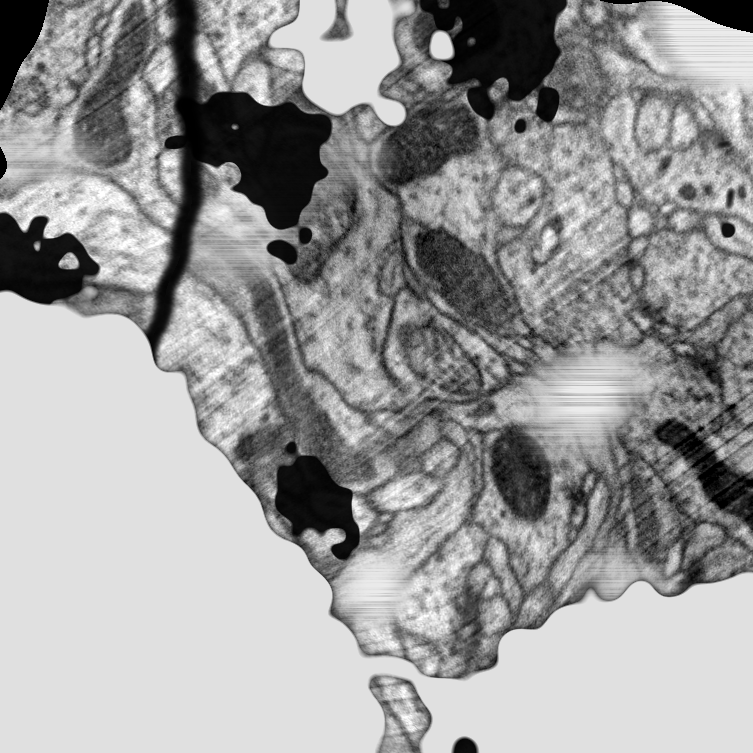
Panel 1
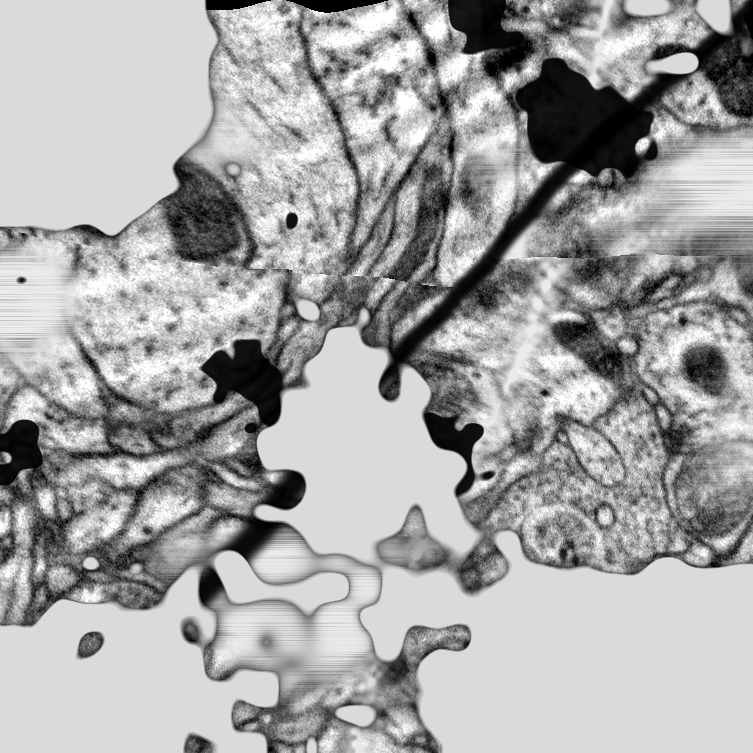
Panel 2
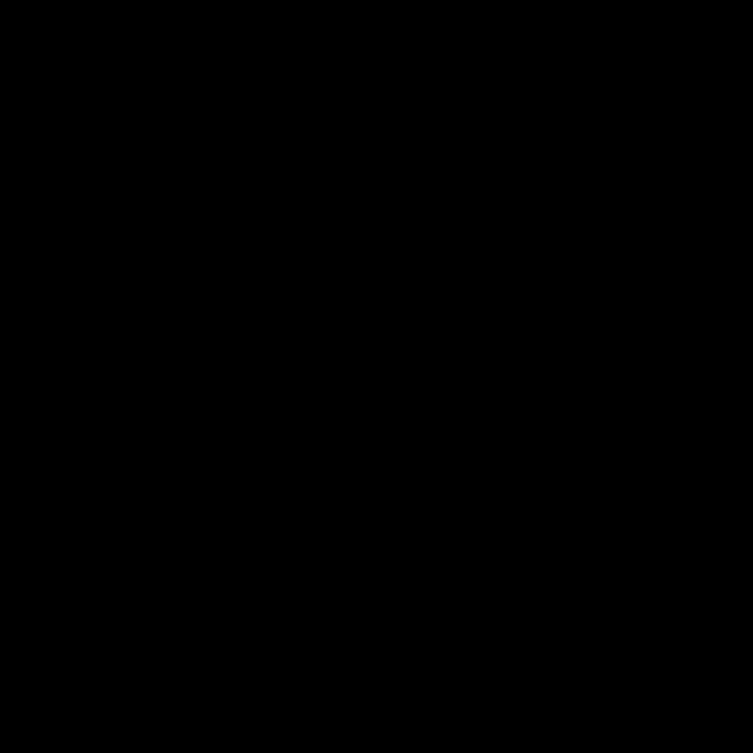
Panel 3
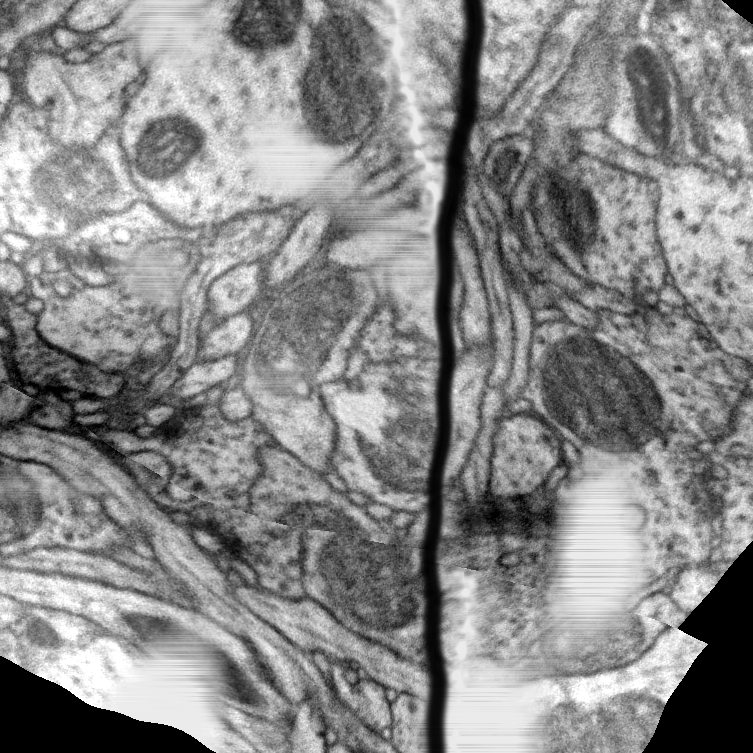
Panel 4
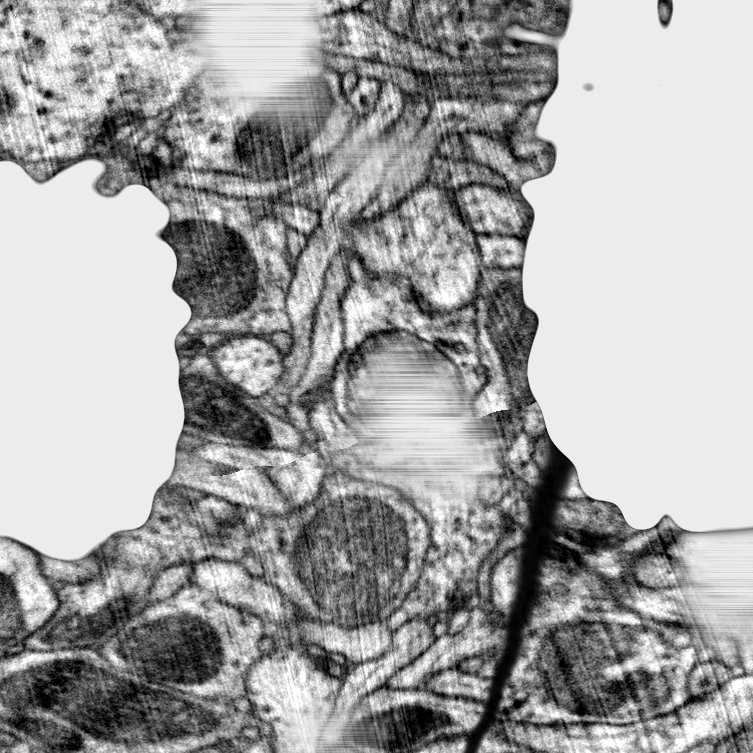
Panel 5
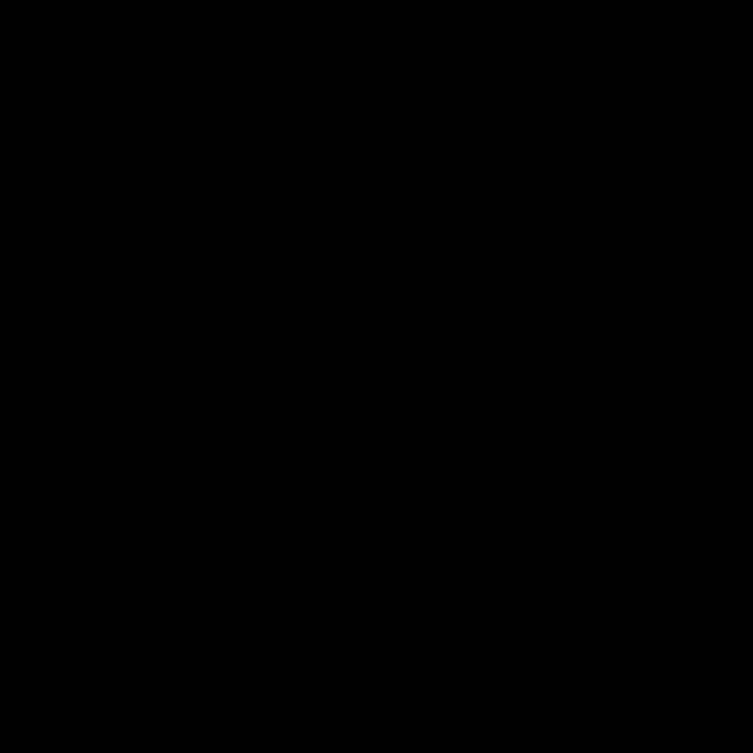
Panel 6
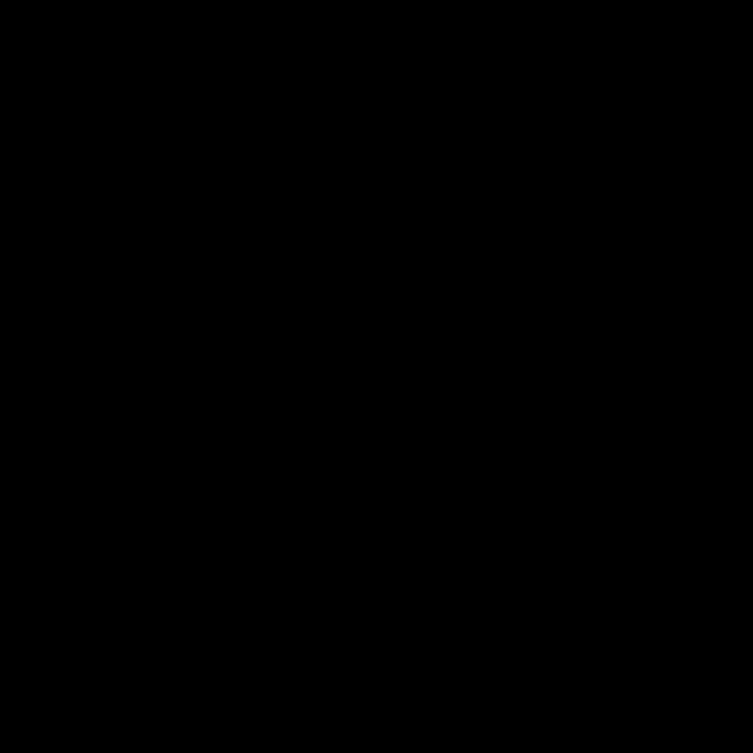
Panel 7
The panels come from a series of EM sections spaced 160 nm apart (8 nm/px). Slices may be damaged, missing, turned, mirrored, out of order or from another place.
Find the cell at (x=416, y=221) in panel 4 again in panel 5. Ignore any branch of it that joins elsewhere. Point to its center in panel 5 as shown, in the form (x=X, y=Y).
(x=505, y=253)

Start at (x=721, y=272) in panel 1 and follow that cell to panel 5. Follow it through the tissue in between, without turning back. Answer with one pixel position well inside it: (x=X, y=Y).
(x=191, y=646)

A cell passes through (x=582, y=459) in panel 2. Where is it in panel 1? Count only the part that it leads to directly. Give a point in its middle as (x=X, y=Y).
(x=517, y=198)

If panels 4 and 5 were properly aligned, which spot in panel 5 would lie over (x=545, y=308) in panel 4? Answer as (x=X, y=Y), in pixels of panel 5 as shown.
(x=271, y=227)

